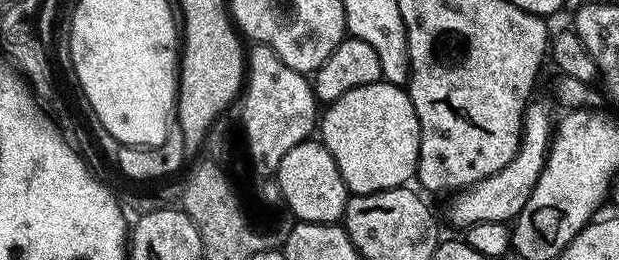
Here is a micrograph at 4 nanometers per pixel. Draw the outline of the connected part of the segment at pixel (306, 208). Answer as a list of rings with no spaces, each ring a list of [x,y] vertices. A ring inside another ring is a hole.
[[[307,140],[289,147],[282,154],[276,171],[276,181],[282,193],[282,202],[299,222],[325,222],[334,224],[345,215],[348,191],[336,168],[336,160],[328,148],[318,140]]]

